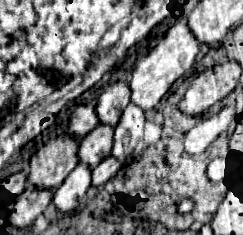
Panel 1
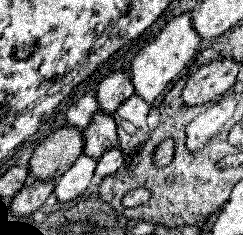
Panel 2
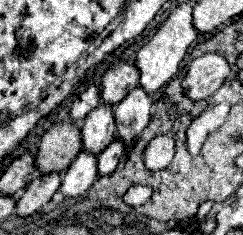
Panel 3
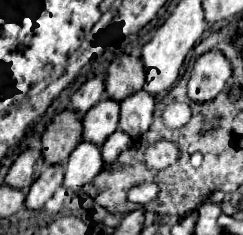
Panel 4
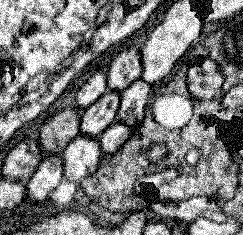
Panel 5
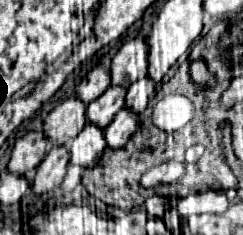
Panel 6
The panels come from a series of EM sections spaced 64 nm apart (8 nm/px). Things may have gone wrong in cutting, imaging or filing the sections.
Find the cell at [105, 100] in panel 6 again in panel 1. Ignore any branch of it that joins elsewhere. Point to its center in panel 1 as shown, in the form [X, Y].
[98, 144]

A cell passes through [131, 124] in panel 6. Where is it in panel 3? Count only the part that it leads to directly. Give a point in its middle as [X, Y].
[107, 162]

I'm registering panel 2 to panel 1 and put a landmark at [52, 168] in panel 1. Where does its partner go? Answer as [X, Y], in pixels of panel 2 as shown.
[49, 168]

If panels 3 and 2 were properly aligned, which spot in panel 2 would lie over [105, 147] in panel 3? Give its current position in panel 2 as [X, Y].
[110, 142]

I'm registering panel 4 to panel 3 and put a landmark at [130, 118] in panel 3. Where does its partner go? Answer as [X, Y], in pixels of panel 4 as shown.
[132, 122]

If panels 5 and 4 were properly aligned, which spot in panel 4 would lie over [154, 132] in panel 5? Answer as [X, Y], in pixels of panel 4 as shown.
[155, 137]

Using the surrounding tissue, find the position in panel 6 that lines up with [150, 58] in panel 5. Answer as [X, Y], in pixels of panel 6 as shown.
[154, 57]

